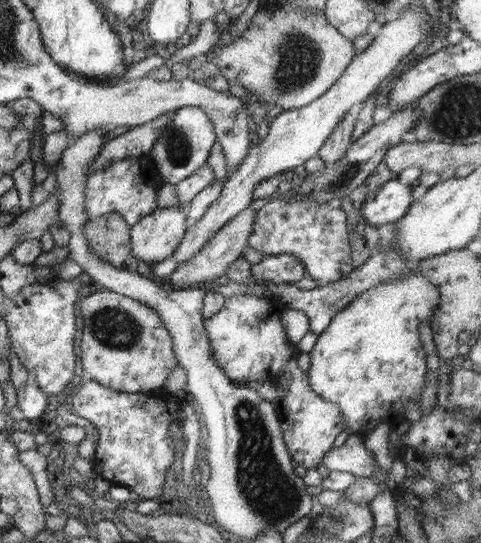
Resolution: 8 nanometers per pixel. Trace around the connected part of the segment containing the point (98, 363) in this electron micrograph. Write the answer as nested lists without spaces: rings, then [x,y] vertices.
[[[106,289],[89,290],[80,299],[84,326],[80,337],[80,363],[87,379],[94,379],[108,389],[124,393],[158,390],[166,384],[170,370],[177,366],[172,336],[160,315],[141,301]]]

